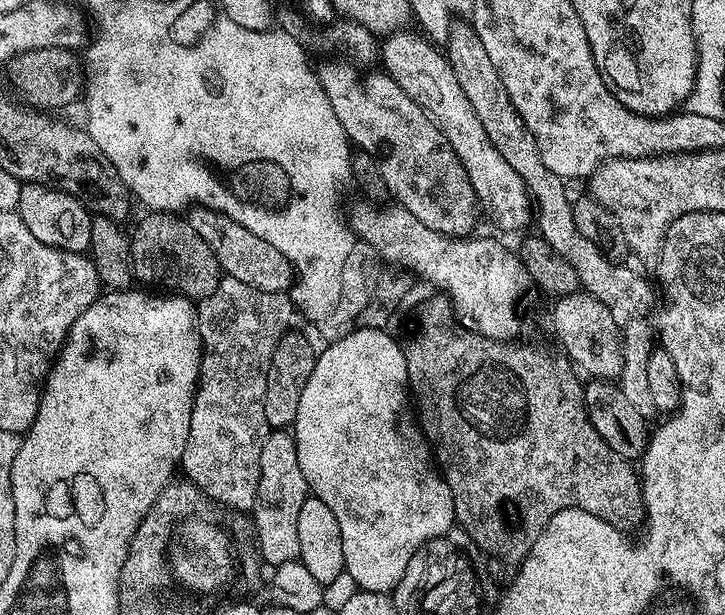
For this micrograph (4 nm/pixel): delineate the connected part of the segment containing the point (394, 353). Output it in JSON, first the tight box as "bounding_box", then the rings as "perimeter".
{"bounding_box":[294,327,456,594],"perimeter":[[[353,327],[341,340],[336,340],[328,349],[321,351],[316,358],[314,374],[310,374],[310,382],[306,382],[306,390],[302,390],[302,402],[298,402],[298,414],[294,425],[294,439],[298,450],[298,466],[302,469],[302,478],[306,478],[308,491],[313,497],[320,499],[330,506],[331,513],[338,520],[338,527],[342,534],[342,549],[345,559],[344,571],[354,578],[357,589],[365,592],[383,592],[391,594],[402,582],[406,574],[406,566],[410,566],[410,558],[426,542],[438,540],[449,535],[448,531],[454,528],[456,511],[452,501],[452,491],[444,481],[441,469],[434,459],[433,449],[426,439],[417,417],[414,415],[413,405],[410,403],[410,389],[408,386],[408,371],[406,358],[401,341],[387,336],[387,331],[379,328]]]}

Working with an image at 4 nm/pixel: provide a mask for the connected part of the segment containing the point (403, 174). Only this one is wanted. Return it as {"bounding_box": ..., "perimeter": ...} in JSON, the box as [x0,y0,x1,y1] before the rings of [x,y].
{"bounding_box":[318,62,478,236],"perimeter":[[[324,62],[324,65],[318,68],[320,85],[322,90],[326,90],[326,98],[330,98],[330,106],[334,106],[334,114],[338,114],[338,122],[342,122],[342,130],[347,134],[349,141],[357,149],[369,152],[376,159],[376,164],[380,167],[380,173],[384,179],[384,187],[389,193],[393,192],[395,203],[401,204],[406,210],[410,210],[410,214],[414,214],[414,218],[418,218],[418,222],[430,226],[430,230],[440,232],[444,236],[453,234],[472,234],[476,228],[476,208],[478,209],[478,201],[476,191],[470,182],[470,178],[466,174],[466,170],[462,166],[462,162],[458,158],[458,154],[454,154],[454,150],[450,146],[450,142],[446,142],[446,138],[442,134],[442,130],[438,130],[438,126],[434,126],[434,122],[429,116],[423,112],[422,106],[418,106],[418,102],[414,102],[414,98],[410,98],[406,94],[406,90],[402,90],[402,86],[398,86],[398,82],[394,82],[392,77],[383,70],[361,70],[359,67],[353,66],[348,62],[339,62],[340,64],[328,64],[332,62]]]}

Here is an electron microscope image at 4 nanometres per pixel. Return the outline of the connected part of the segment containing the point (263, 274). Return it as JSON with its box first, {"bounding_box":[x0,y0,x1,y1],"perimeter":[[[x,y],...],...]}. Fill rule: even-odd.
{"bounding_box":[186,206,294,293],"perimeter":[[[196,206],[187,213],[186,219],[190,226],[210,246],[210,250],[218,258],[221,273],[229,280],[246,282],[258,290],[267,292],[287,293],[294,283],[294,267],[287,257],[270,246],[266,238],[260,238],[239,224],[235,216],[227,216],[225,212],[218,212],[209,206]]]}

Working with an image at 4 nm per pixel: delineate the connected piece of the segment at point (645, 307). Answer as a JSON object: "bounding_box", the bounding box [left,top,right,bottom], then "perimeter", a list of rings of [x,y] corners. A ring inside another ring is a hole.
{"bounding_box":[527,168,652,326],"perimeter":[[[542,168],[534,176],[530,176],[527,182],[538,182],[534,186],[528,187],[529,195],[536,205],[538,215],[538,224],[540,220],[541,235],[550,246],[554,246],[557,254],[562,254],[570,266],[574,266],[574,274],[578,274],[580,288],[588,295],[598,298],[610,314],[614,314],[616,323],[621,326],[627,326],[633,322],[639,321],[652,308],[652,288],[639,276],[639,271],[631,272],[628,268],[623,268],[620,262],[613,262],[609,257],[601,252],[600,247],[590,238],[586,238],[578,230],[574,222],[572,213],[573,201],[568,200],[566,182],[558,174],[550,174],[550,170]]]}

